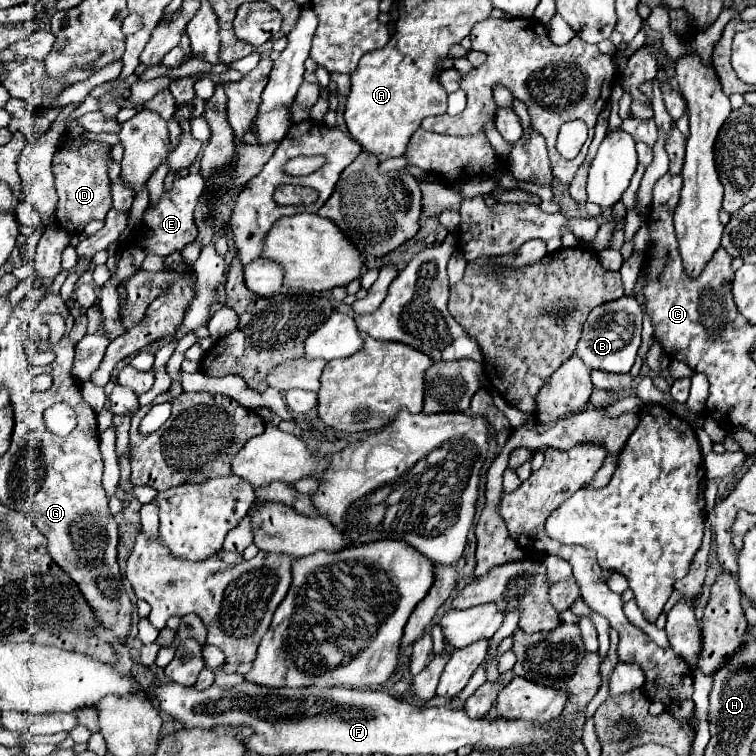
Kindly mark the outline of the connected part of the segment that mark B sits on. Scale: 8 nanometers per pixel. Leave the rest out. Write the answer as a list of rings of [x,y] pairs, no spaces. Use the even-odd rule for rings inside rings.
[[[634,295],[604,303],[590,311],[588,321],[584,323],[582,339],[576,349],[576,357],[580,357],[590,369],[602,369],[608,373],[628,373],[638,355],[640,333],[642,333],[642,307]]]

